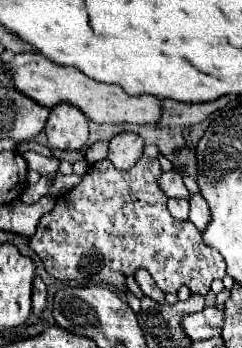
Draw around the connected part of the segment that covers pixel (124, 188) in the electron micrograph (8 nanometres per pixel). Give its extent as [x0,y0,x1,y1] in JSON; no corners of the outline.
[29,156,225,296]

